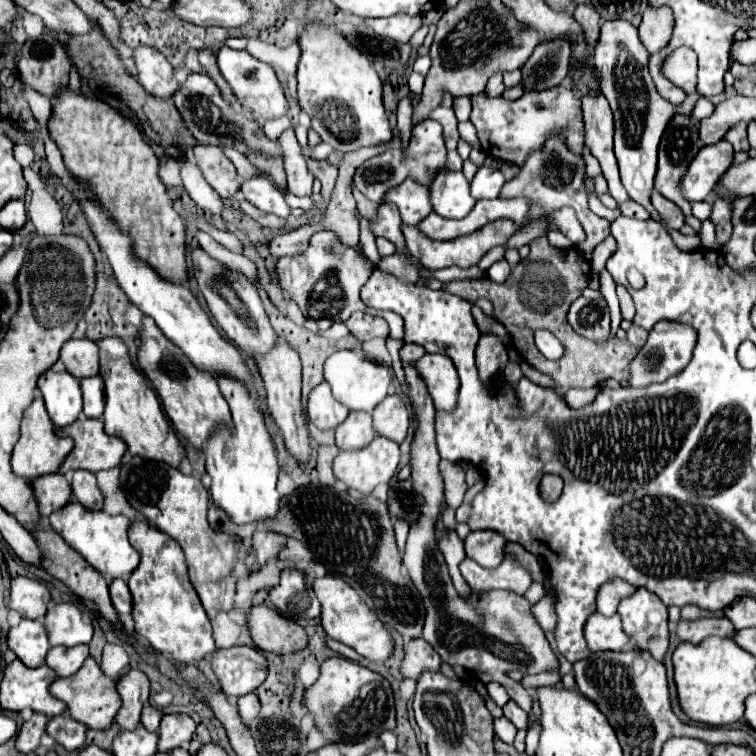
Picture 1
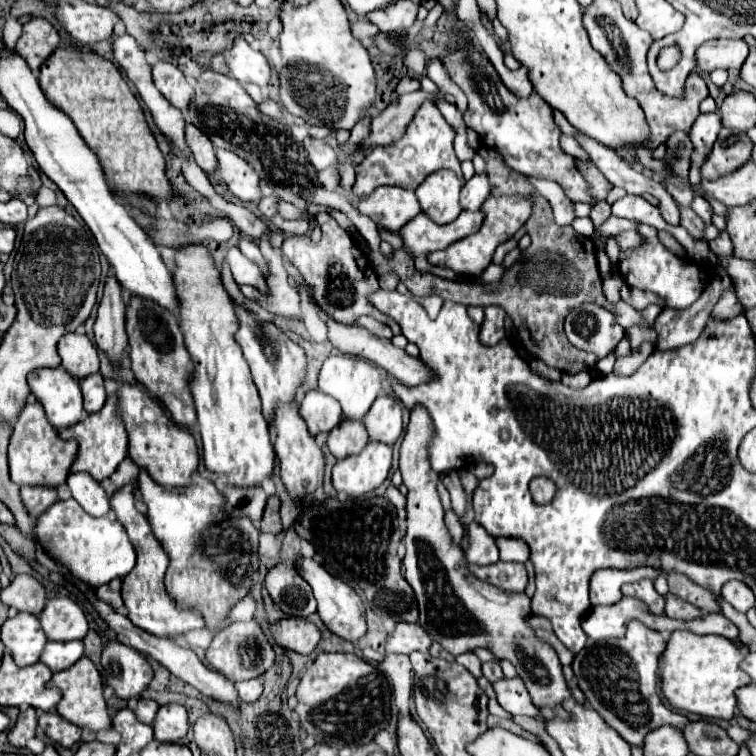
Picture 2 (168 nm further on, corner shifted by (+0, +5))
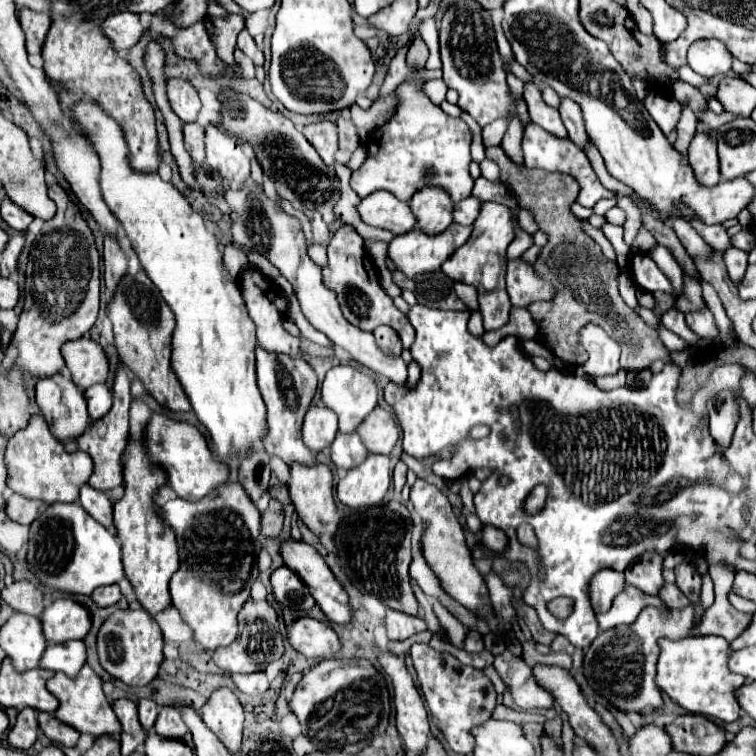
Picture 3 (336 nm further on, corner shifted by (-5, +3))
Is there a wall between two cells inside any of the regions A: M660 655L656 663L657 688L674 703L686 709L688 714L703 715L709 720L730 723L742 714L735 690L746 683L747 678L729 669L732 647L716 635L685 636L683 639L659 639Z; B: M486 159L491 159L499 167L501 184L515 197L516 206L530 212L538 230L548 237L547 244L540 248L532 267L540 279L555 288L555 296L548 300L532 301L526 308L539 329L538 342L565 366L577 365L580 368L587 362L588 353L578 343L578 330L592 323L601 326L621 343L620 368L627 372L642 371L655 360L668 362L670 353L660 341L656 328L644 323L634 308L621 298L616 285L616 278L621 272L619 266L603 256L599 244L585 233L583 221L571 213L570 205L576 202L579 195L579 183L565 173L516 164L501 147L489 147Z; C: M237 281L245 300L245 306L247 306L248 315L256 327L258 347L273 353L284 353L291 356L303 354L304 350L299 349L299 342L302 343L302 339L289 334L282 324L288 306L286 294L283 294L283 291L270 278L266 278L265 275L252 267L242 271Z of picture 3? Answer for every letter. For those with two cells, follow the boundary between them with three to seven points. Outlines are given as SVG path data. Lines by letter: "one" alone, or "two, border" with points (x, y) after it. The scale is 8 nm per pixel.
A: one
B: one
C: one

